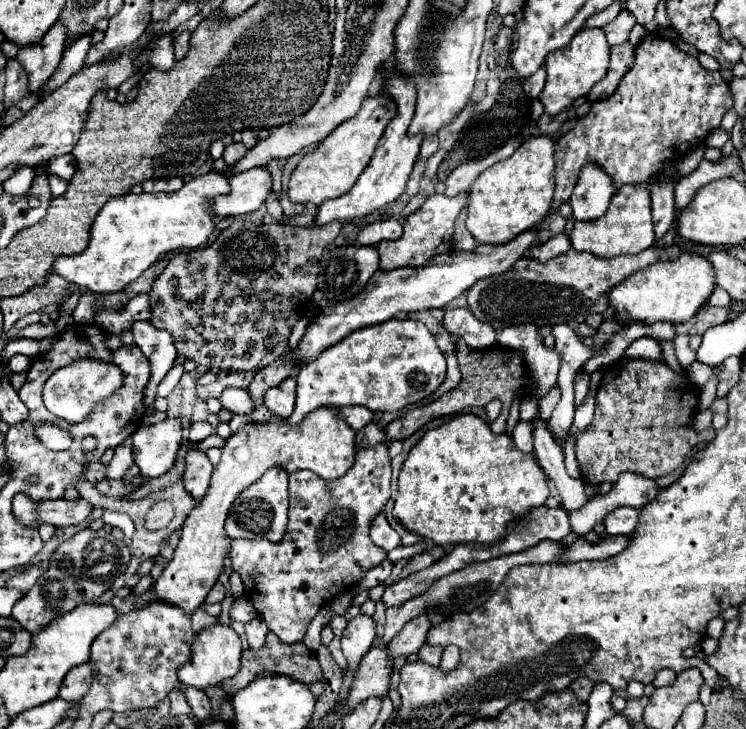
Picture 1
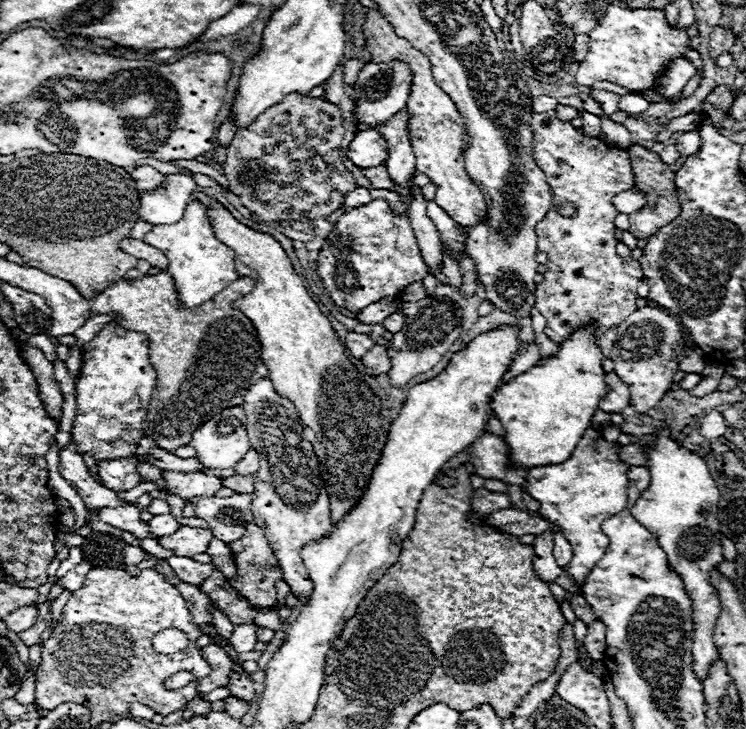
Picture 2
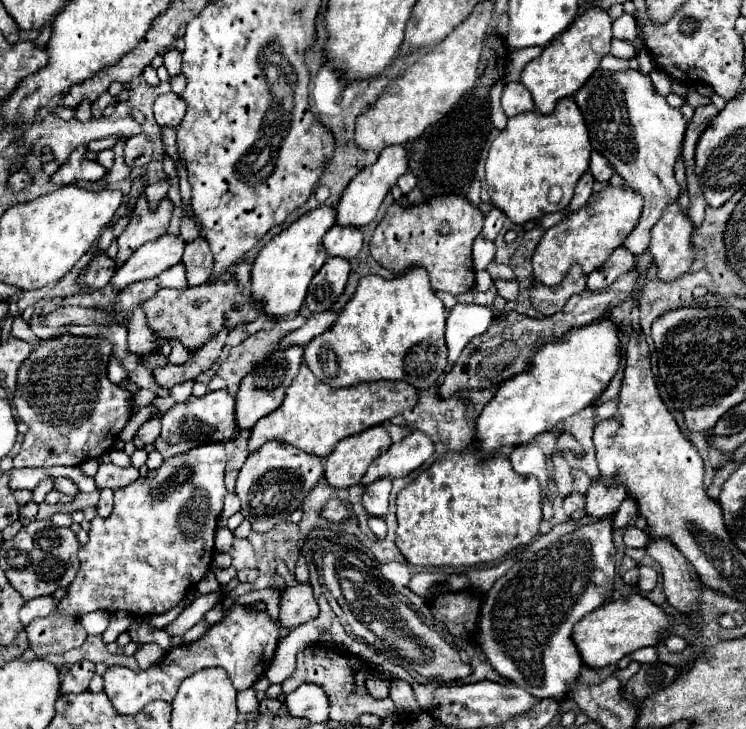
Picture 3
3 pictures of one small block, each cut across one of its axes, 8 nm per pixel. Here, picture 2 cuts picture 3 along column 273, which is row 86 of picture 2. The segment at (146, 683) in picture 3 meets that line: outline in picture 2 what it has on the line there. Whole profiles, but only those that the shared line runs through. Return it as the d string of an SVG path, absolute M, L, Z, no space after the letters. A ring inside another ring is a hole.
M622 2L606 6L598 26L590 32L588 54L580 62L576 82L592 86L594 82L612 82L628 92L646 92L658 86L660 76L676 58L686 58L690 38L684 28L672 28L664 10L628 8Z

